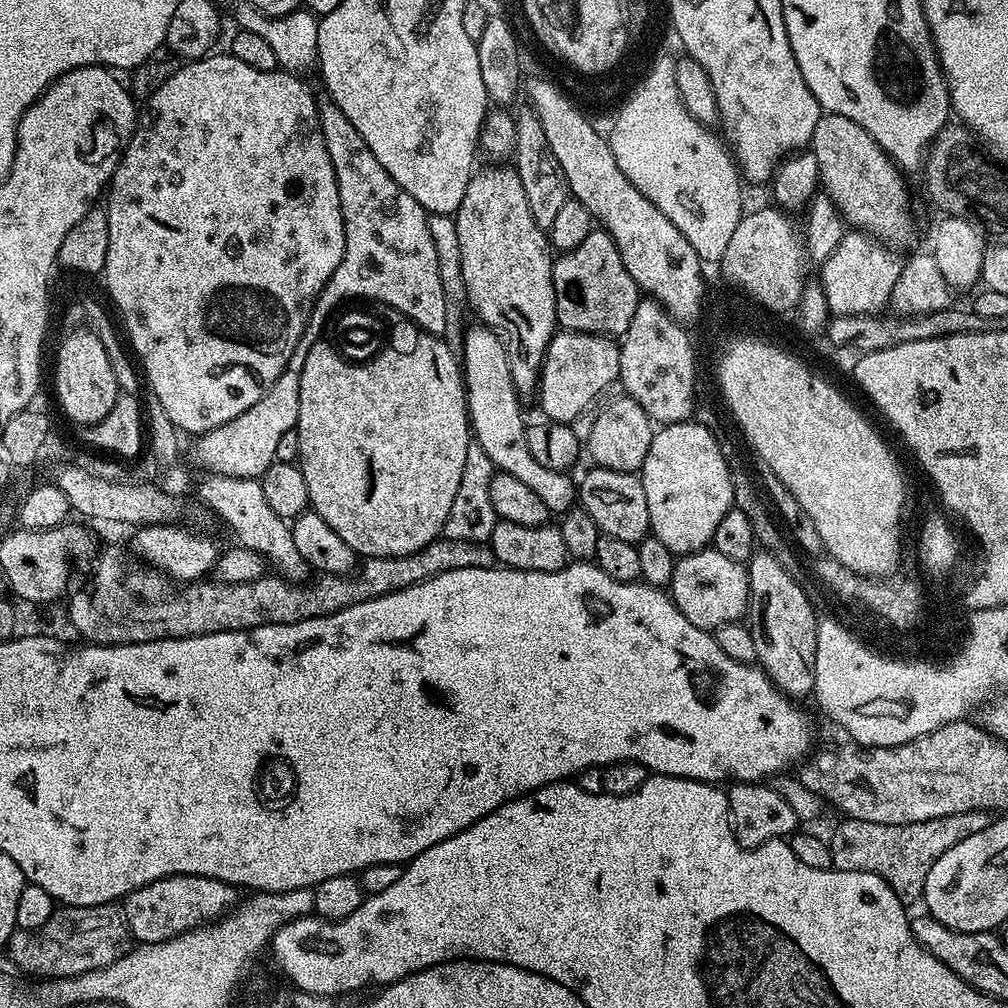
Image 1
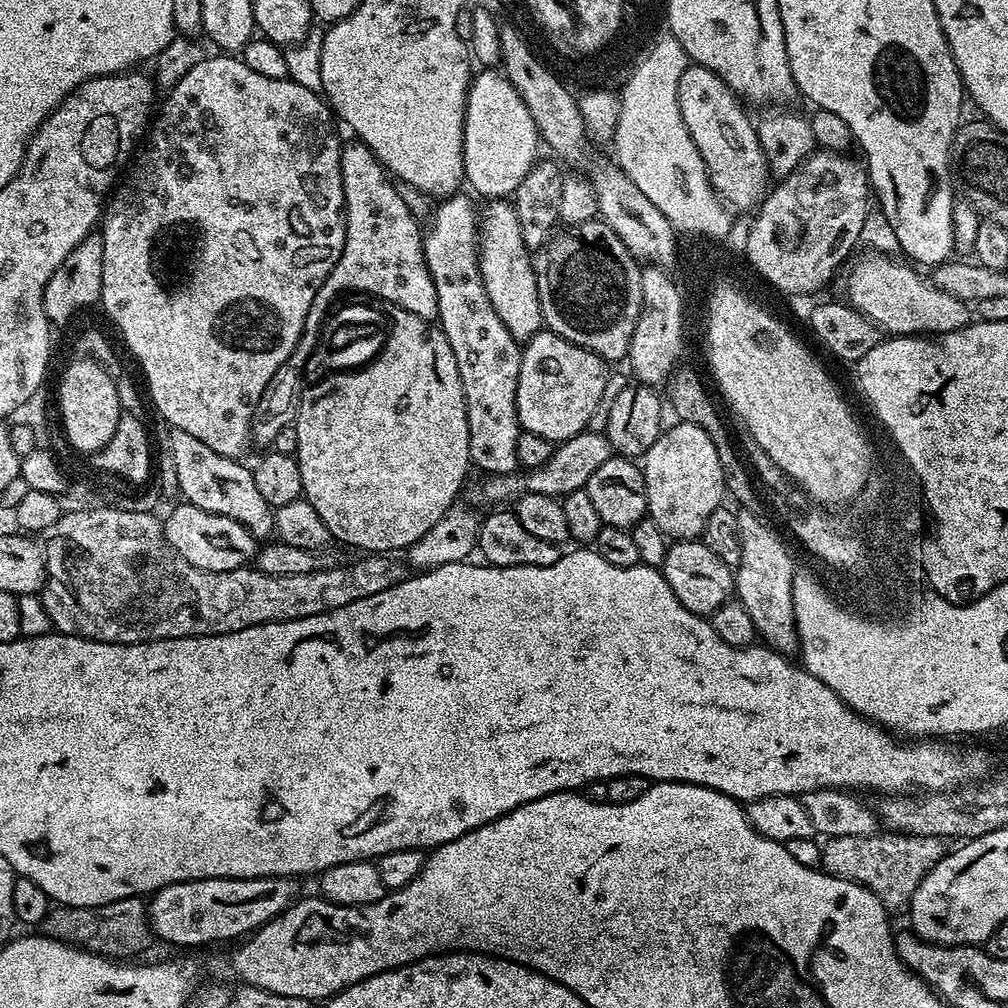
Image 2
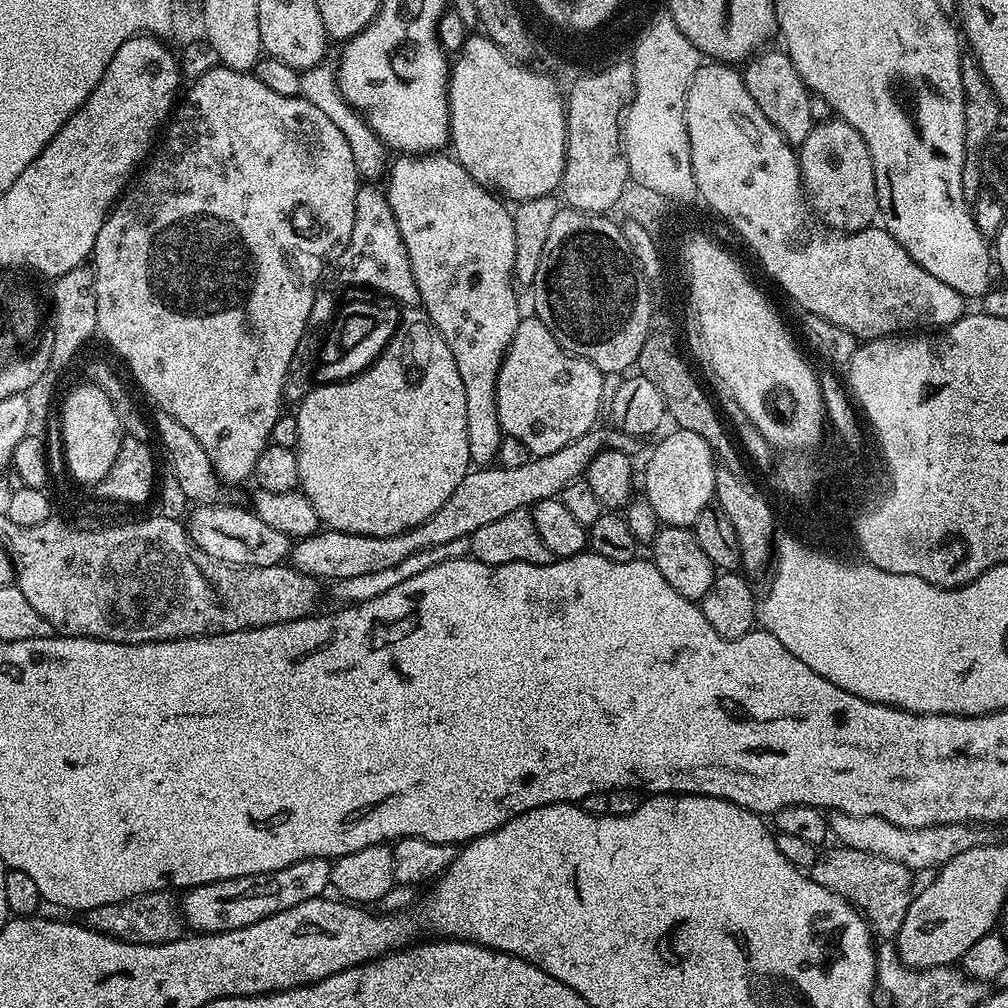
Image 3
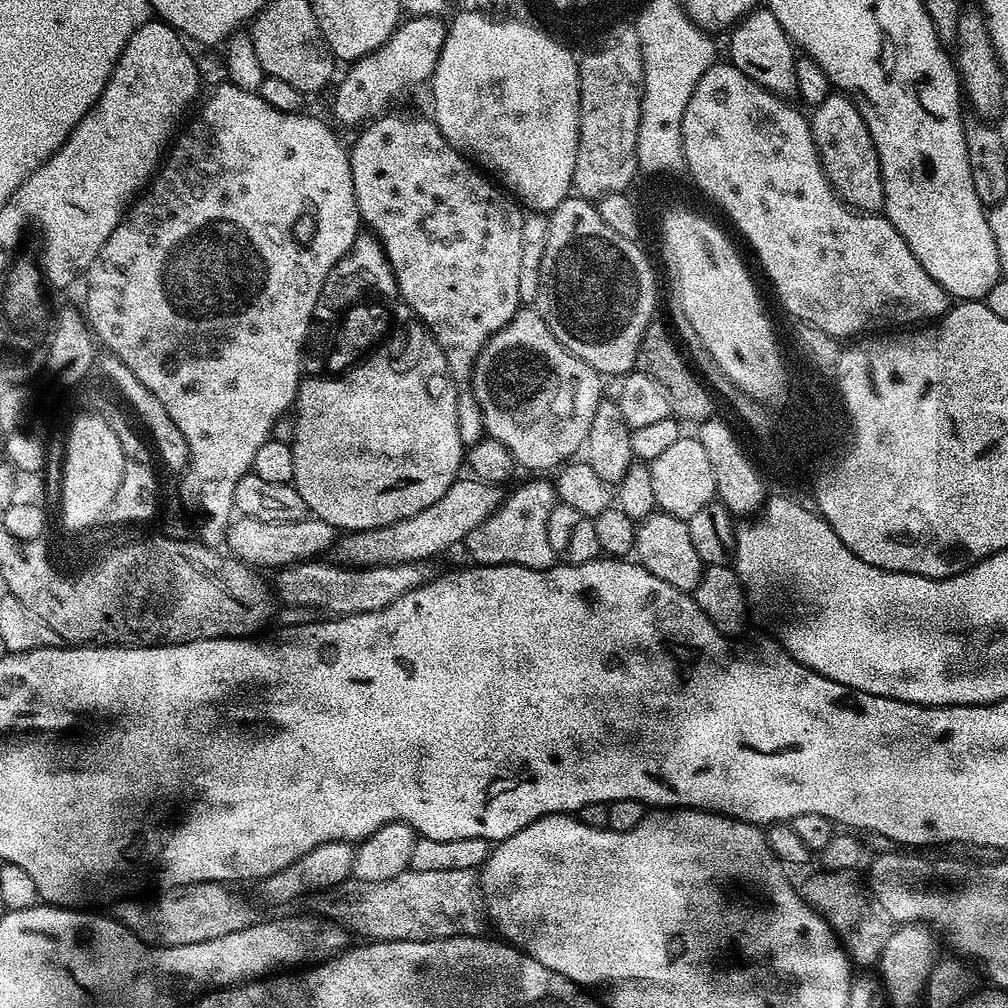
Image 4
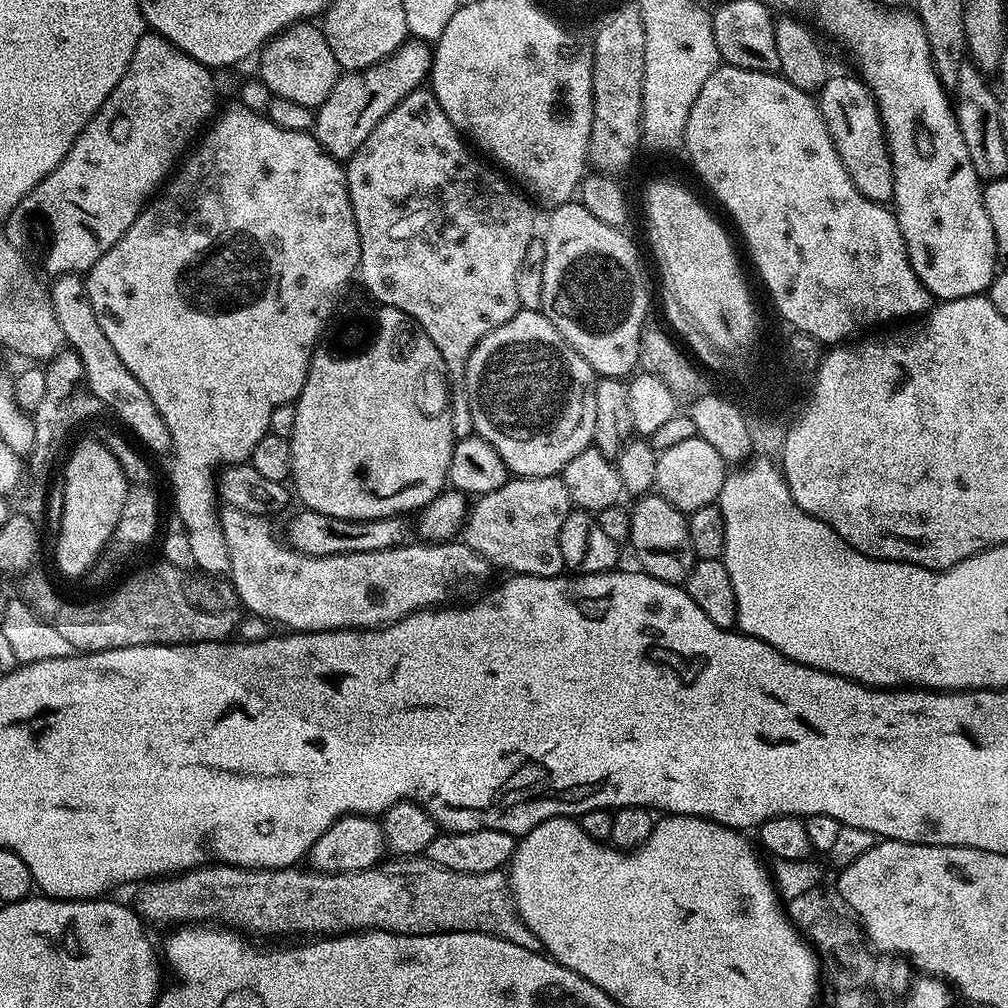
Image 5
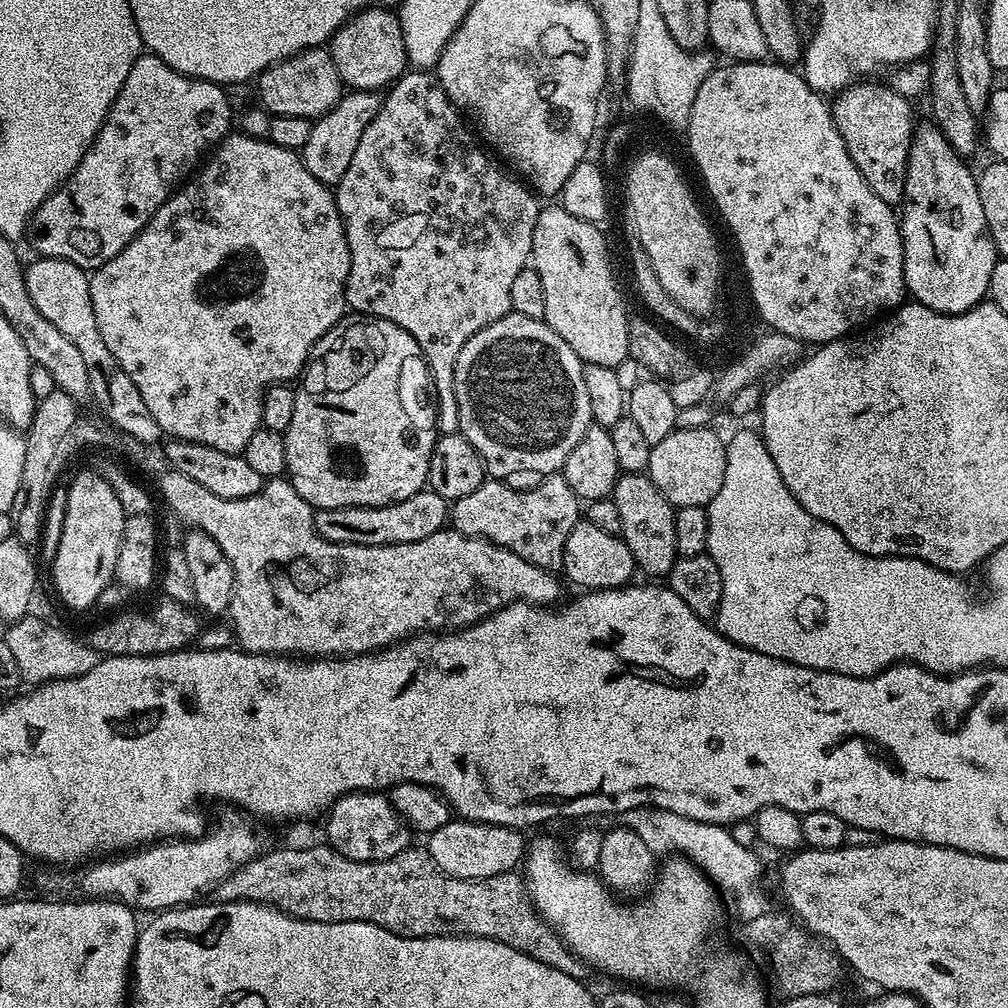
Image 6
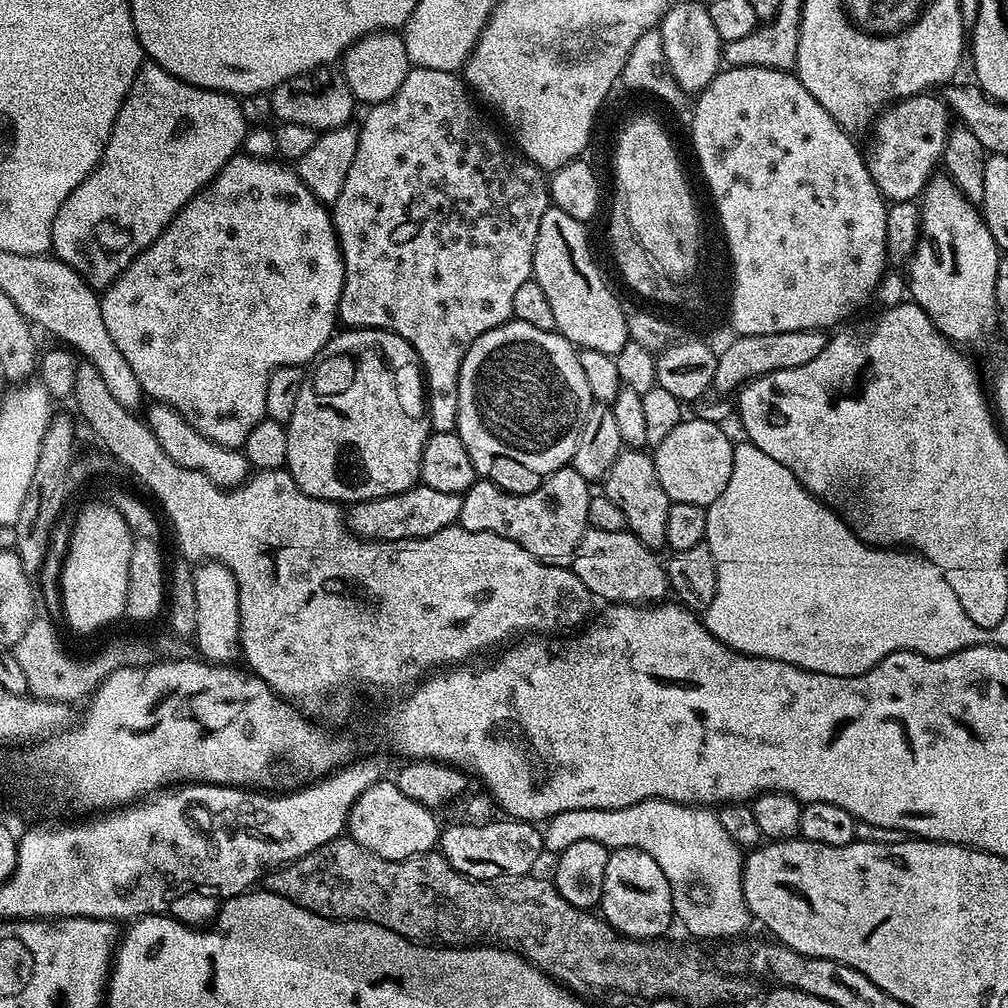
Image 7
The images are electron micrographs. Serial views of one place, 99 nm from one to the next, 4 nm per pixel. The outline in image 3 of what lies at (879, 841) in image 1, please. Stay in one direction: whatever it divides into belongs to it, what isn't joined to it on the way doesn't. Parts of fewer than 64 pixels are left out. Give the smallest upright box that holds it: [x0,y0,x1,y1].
[810,846,914,937]

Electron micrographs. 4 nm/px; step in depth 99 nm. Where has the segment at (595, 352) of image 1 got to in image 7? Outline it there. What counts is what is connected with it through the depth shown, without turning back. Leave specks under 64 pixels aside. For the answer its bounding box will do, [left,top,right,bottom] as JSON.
[455,318,593,478]

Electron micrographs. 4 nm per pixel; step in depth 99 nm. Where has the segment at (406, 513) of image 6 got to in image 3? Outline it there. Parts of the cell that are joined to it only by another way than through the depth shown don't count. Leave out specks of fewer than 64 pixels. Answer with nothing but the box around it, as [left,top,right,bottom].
[186,503,293,568]

